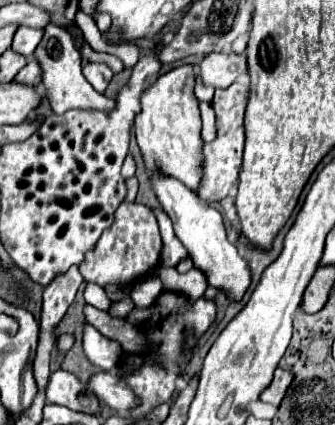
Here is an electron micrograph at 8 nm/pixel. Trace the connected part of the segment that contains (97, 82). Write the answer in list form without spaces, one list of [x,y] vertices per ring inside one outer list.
[[[87,63],[83,67],[83,75],[97,93],[103,93],[107,89],[111,77],[113,77],[113,71],[107,65],[101,65],[101,63]]]

